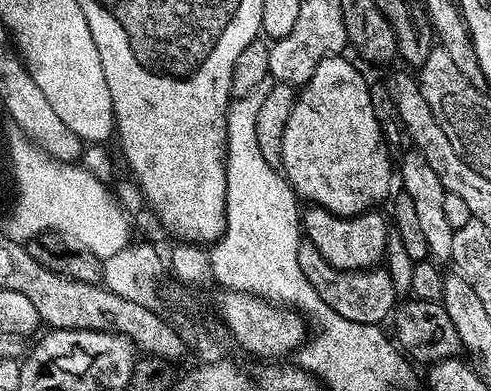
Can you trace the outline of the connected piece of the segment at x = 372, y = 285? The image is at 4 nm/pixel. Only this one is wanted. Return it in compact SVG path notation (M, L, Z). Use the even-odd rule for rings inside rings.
M300 240L298 243L298 259L300 270L307 275L308 282L318 291L319 296L332 311L345 320L361 324L381 325L390 320L399 294L395 291L395 283L391 283L389 270L384 267L374 267L364 271L351 269L336 269L319 255L315 243Z

